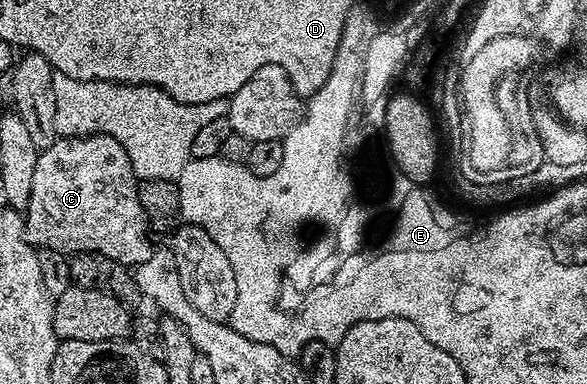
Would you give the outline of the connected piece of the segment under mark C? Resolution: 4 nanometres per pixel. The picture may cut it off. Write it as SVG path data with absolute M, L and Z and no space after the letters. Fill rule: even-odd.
M102 135L61 136L53 144L38 151L30 200L23 211L25 237L36 249L50 248L64 254L98 252L126 266L147 262L155 244L149 241L151 229L143 214L143 206L139 206L138 183L131 158L127 158L127 150L123 150L115 138Z

